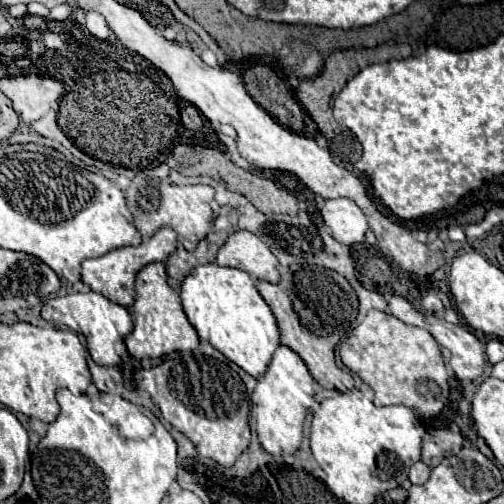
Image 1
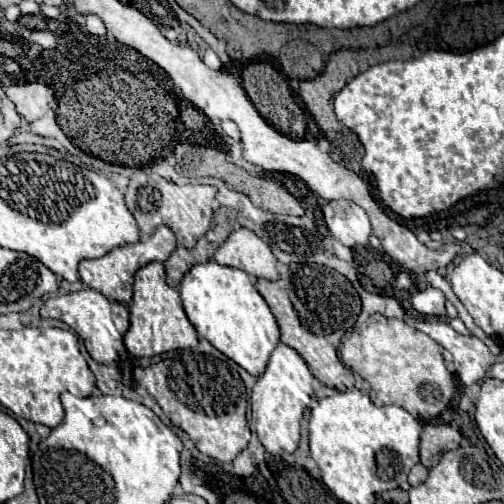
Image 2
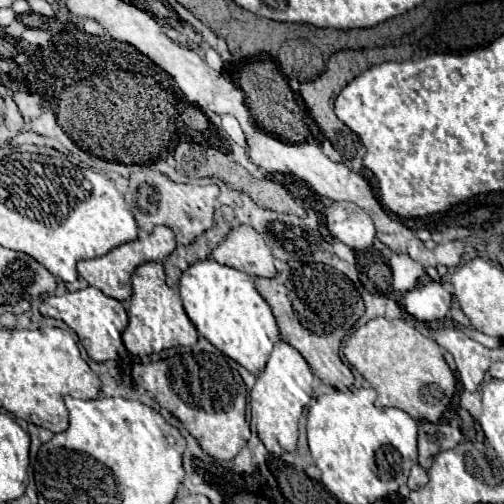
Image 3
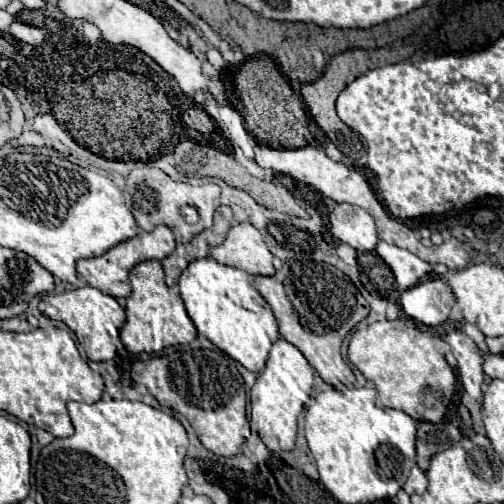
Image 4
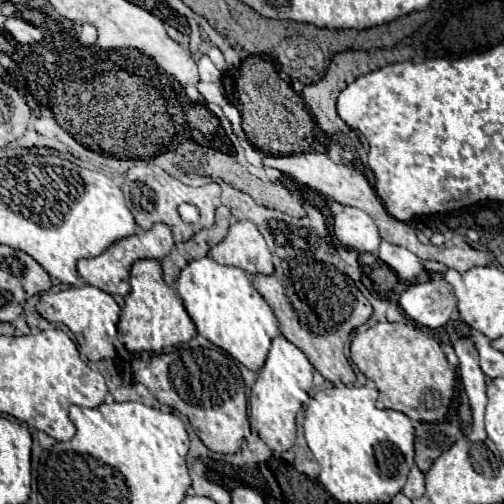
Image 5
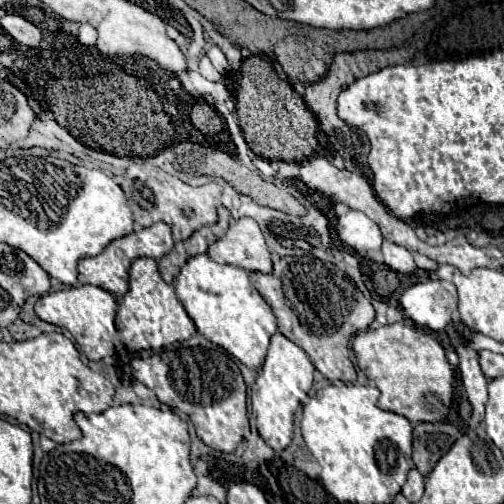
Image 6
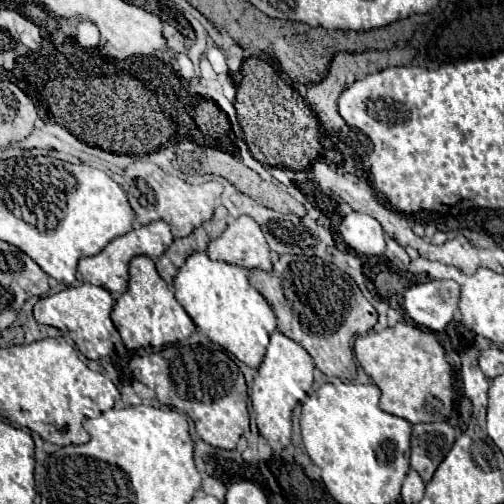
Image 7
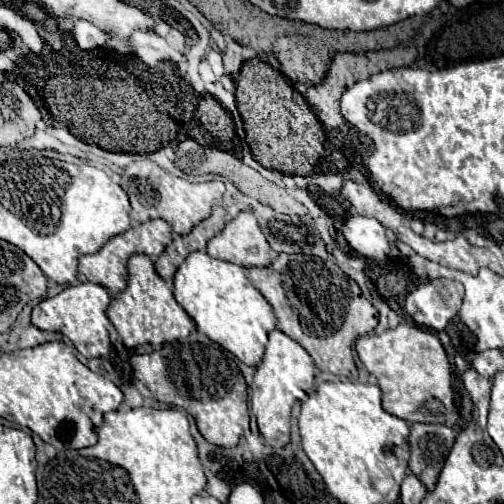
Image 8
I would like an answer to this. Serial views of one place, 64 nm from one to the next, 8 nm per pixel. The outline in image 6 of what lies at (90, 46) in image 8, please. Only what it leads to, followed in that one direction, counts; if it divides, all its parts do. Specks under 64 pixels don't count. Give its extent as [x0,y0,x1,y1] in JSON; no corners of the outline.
[80,24,96,46]

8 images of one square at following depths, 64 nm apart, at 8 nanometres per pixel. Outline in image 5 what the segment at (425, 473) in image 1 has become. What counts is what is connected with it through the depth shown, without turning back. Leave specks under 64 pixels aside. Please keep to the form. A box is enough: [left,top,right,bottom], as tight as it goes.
[402,466,424,498]

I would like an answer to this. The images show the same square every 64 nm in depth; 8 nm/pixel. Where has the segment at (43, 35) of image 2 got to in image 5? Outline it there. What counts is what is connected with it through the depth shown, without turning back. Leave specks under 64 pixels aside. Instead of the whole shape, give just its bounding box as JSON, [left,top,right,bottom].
[6,18,42,44]

